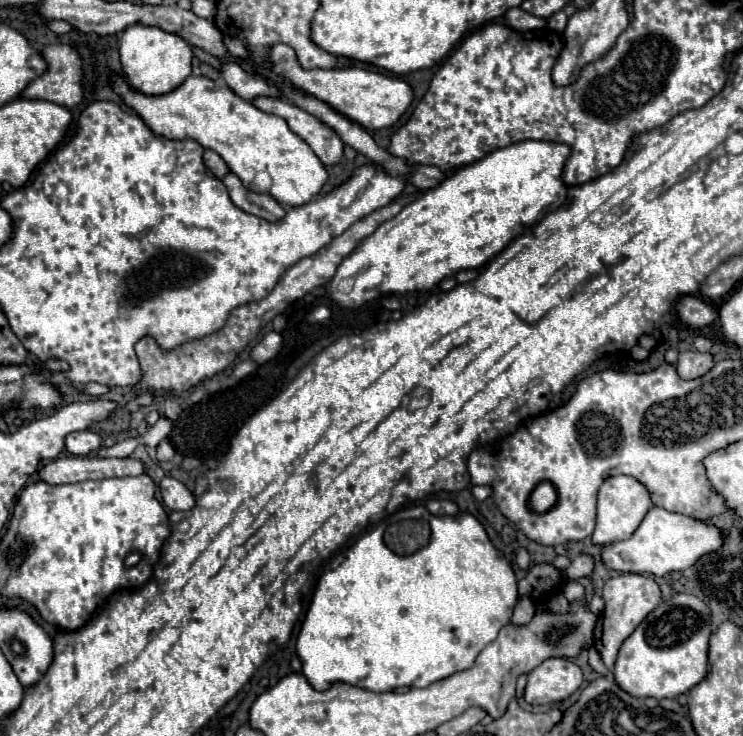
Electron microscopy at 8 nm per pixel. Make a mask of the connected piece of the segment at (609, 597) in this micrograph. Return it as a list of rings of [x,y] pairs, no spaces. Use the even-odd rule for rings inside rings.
[[[620,574],[616,578],[610,578],[604,584],[604,592],[602,598],[606,596],[606,608],[604,612],[598,616],[598,624],[596,624],[596,634],[598,634],[598,652],[606,664],[606,668],[612,668],[616,662],[616,654],[622,646],[622,642],[636,630],[636,626],[652,612],[656,610],[664,600],[660,594],[658,584],[642,574]]]

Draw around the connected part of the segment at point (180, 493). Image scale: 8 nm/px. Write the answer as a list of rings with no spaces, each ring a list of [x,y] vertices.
[[[166,476],[160,482],[160,494],[162,494],[164,504],[170,510],[188,510],[188,508],[192,508],[196,504],[192,492],[180,480],[176,480],[172,476]]]

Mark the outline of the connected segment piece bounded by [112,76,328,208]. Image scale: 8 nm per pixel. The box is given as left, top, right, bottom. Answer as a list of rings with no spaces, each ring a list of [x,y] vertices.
[[[188,76],[182,86],[162,96],[144,96],[128,86],[126,80],[114,78],[114,90],[134,108],[148,128],[170,140],[192,138],[204,148],[218,152],[242,184],[252,192],[274,196],[284,208],[308,204],[326,184],[328,172],[312,148],[294,132],[286,120],[258,110],[252,102],[236,96],[228,86],[218,86],[204,76]]]

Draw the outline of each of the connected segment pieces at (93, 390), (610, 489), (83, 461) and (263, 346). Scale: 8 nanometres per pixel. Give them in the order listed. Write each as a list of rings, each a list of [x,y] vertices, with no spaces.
[[[90,382],[90,384],[84,384],[78,388],[78,392],[86,394],[86,396],[104,396],[108,392],[108,386],[102,386],[102,384],[96,384],[96,382]]]
[[[610,476],[608,480],[604,480],[598,492],[598,520],[596,530],[592,534],[592,542],[596,546],[604,546],[632,536],[632,532],[644,520],[648,508],[652,508],[650,494],[640,480],[636,480],[634,476]]]
[[[62,456],[42,466],[40,480],[48,484],[66,484],[98,478],[122,478],[138,476],[144,472],[140,458],[96,458],[96,456]]]
[[[268,332],[260,340],[260,344],[256,344],[252,348],[252,360],[256,360],[258,364],[264,364],[264,362],[268,362],[268,360],[272,360],[276,356],[280,346],[282,346],[282,336],[278,332]]]

